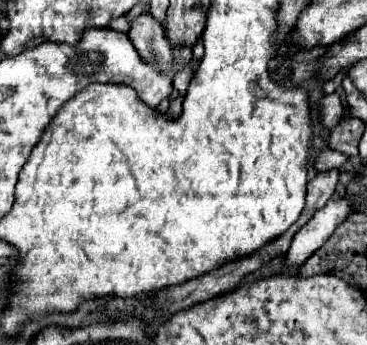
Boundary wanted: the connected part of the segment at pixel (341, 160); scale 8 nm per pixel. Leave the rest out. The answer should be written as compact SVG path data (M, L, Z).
M324 151L324 153L318 157L318 161L316 161L314 167L316 167L318 171L322 171L322 169L330 169L330 167L340 169L348 159L350 159L350 157L344 155L344 153L340 153L340 151Z

